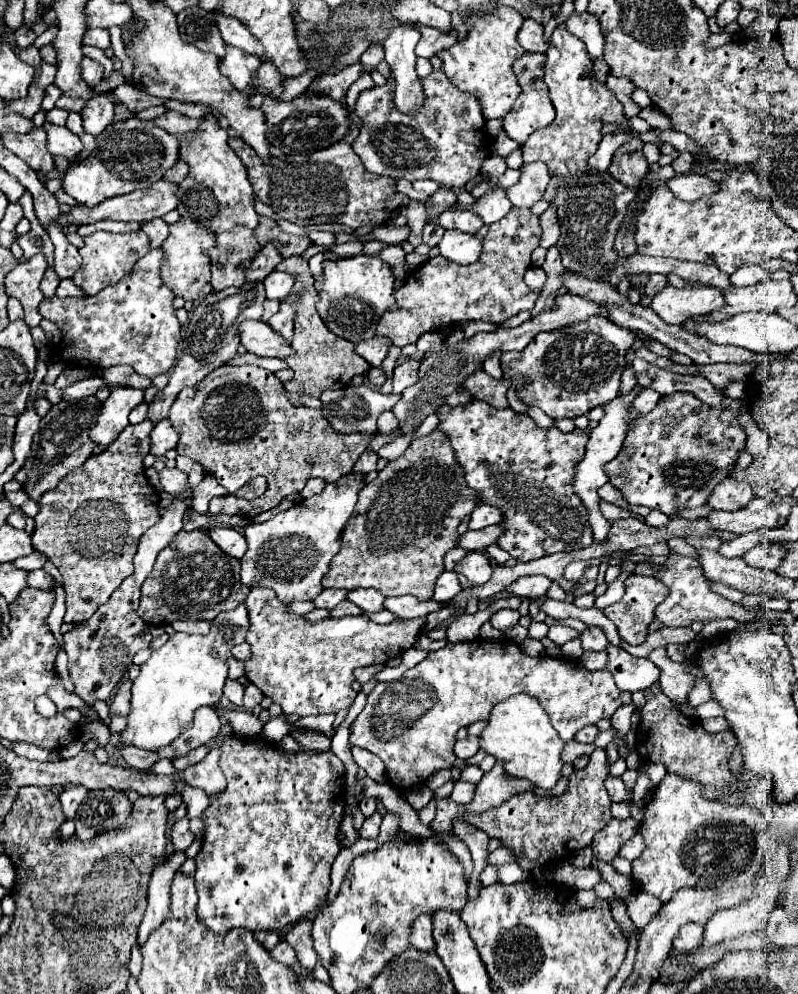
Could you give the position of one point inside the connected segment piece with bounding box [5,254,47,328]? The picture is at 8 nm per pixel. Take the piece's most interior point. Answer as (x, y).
(22, 283)

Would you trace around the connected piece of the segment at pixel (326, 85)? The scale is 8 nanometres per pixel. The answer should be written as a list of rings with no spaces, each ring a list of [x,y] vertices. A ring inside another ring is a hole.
[[[353,64],[353,66],[347,66],[343,68],[341,72],[327,72],[327,74],[321,74],[319,78],[315,78],[311,82],[311,90],[317,90],[317,92],[327,92],[331,98],[335,100],[343,100],[349,86],[361,76],[365,74],[367,68],[363,64]]]

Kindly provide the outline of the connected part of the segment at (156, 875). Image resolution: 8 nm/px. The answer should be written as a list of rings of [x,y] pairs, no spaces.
[[[173,852],[167,856],[167,862],[159,862],[159,866],[155,866],[151,880],[149,880],[149,904],[143,916],[143,922],[139,926],[139,946],[143,946],[143,942],[147,940],[147,936],[161,926],[161,922],[165,920],[165,916],[169,914],[169,892],[171,892],[171,882],[175,872],[181,868],[181,864],[185,862],[185,852]]]

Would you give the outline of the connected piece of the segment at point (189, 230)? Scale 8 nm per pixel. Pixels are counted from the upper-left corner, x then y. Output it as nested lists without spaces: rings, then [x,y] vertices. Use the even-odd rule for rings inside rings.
[[[181,218],[179,222],[169,226],[169,236],[163,242],[163,266],[161,266],[161,278],[171,292],[181,296],[183,300],[201,300],[211,292],[211,260],[209,250],[215,246],[215,234],[207,230],[207,226],[199,226],[191,218]]]

